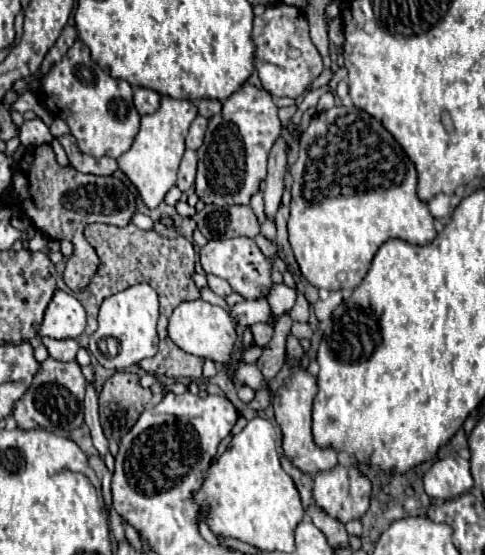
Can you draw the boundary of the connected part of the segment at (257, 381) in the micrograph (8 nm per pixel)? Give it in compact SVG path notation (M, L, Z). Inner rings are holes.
M239 363L239 371L235 371L235 373L229 373L229 377L237 377L237 381L241 383L241 385L249 385L251 389L261 389L263 385L265 385L265 377L261 375L261 371L259 371L259 367L255 367L255 365L247 365L247 363Z

